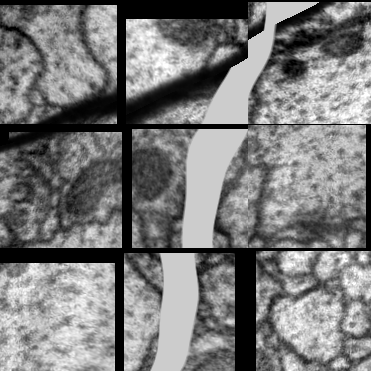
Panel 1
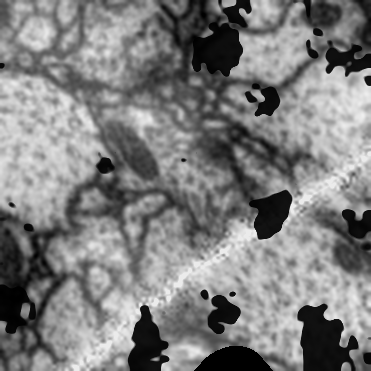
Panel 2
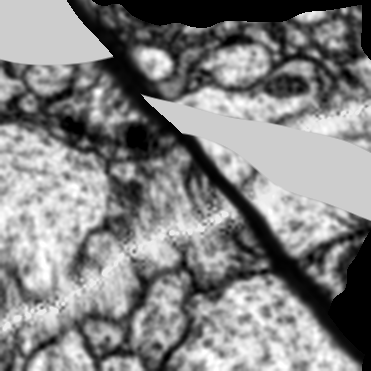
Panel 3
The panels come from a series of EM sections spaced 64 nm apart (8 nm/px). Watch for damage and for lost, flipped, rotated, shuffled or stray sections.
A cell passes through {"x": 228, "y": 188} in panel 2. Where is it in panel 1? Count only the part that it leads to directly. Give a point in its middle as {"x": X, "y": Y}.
{"x": 142, "y": 153}

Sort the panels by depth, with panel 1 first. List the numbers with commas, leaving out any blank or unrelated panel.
1, 2, 3

